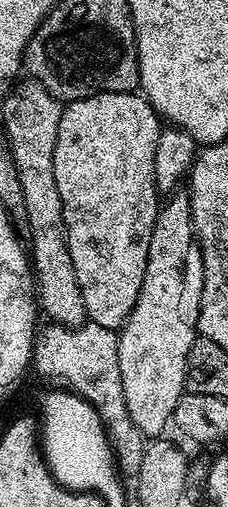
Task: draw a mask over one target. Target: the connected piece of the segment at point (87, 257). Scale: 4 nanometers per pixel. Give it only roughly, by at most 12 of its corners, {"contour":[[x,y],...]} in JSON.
{"contour":[[137,91],[61,110],[55,187],[85,315],[147,271],[162,118]]}

